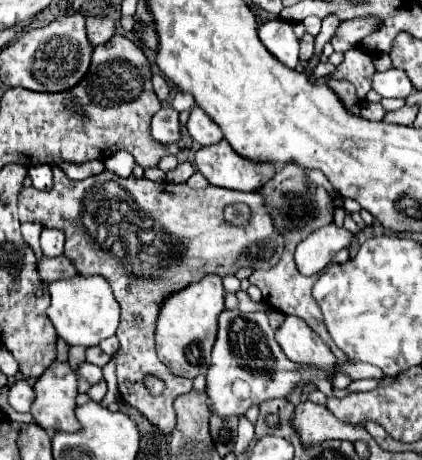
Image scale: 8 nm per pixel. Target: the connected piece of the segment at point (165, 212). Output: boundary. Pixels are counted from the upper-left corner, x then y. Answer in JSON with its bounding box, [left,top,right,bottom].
[18,166,284,434]

